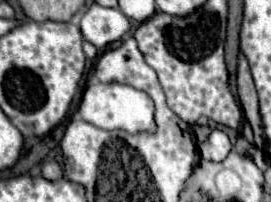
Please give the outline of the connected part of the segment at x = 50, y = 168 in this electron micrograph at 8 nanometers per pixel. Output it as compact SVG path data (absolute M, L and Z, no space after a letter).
M45 162L41 168L41 174L47 176L47 180L59 180L63 176L63 170L57 162Z

